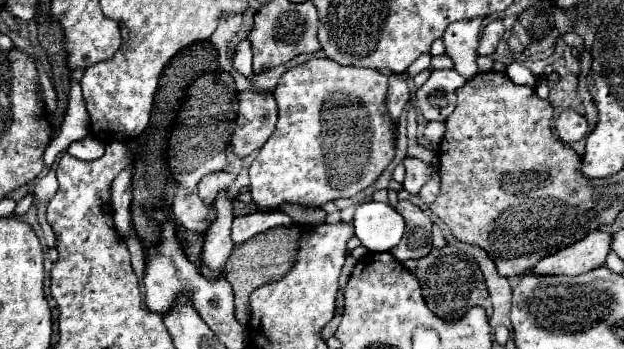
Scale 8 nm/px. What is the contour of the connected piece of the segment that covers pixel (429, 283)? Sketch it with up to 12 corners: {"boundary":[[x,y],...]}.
{"boundary":[[455,246],[403,264],[427,306],[455,320],[471,306],[491,316],[475,258]]}

